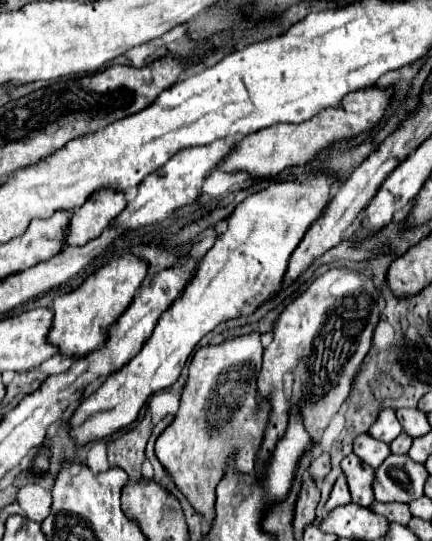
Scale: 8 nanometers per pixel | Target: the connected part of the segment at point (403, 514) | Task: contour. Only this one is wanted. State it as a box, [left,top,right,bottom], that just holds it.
[371,503,411,525]

